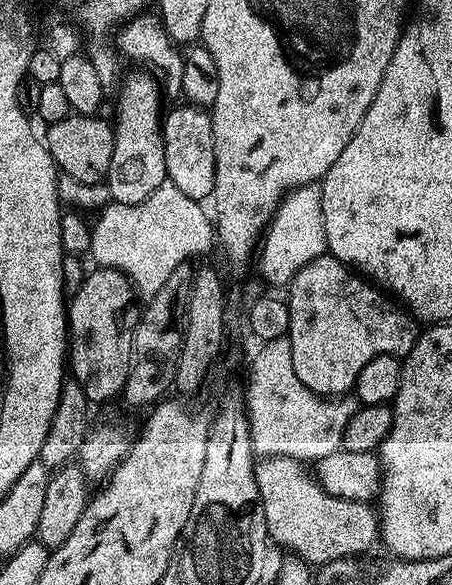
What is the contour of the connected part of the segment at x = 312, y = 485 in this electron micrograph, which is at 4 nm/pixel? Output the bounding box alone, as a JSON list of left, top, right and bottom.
[254,455,379,567]

